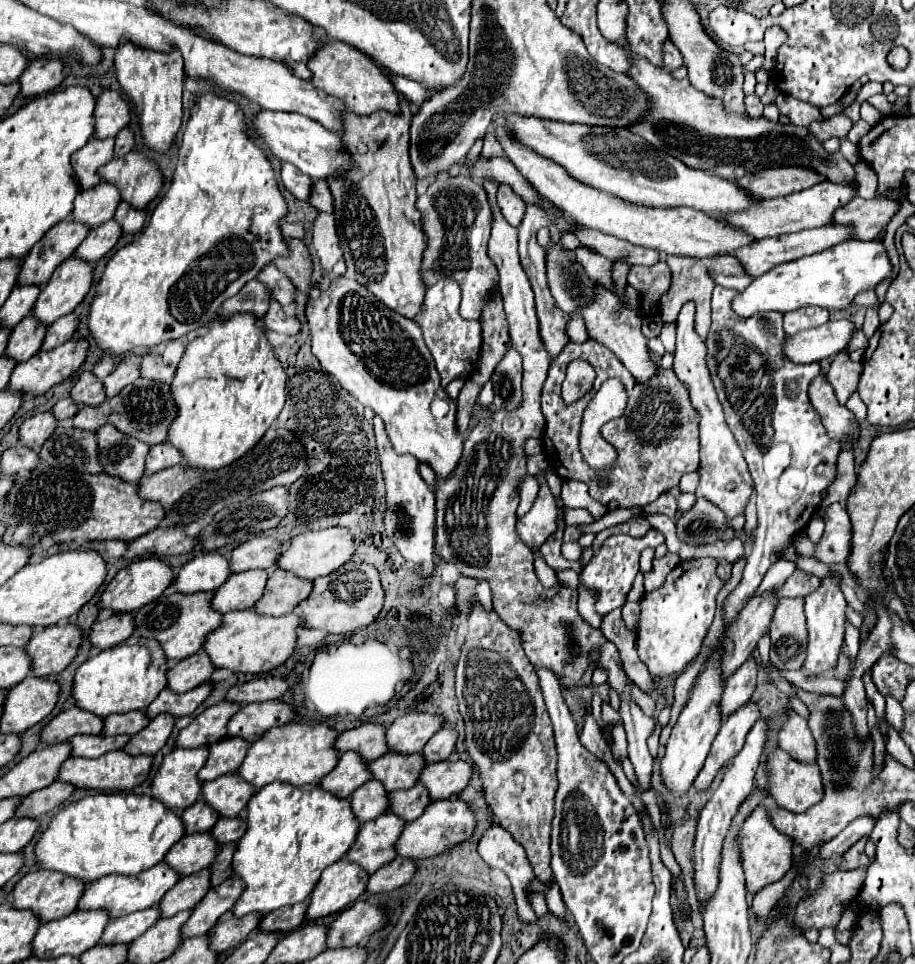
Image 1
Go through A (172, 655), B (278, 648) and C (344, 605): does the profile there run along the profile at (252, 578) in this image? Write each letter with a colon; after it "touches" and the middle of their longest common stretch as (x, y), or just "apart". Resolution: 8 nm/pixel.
A: touches (211, 606)
B: touches (236, 610)
C: apart

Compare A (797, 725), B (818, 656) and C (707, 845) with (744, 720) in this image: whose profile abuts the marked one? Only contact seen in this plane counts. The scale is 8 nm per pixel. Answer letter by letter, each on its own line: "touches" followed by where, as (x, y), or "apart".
A: apart
B: apart
C: touches (744, 741)

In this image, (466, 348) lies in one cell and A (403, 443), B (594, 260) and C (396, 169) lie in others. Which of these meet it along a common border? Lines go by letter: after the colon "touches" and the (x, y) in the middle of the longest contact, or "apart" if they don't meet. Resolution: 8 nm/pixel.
A: touches (430, 352)
B: apart
C: touches (421, 304)

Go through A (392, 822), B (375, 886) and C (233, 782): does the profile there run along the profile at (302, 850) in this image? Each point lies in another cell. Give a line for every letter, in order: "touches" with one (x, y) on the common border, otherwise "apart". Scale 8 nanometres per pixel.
A: touches (353, 842)
B: apart
C: touches (247, 802)

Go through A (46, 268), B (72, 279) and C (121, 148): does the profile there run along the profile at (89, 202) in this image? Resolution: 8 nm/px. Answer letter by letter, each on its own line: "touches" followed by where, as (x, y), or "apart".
A: touches (80, 223)
B: apart
C: apart

